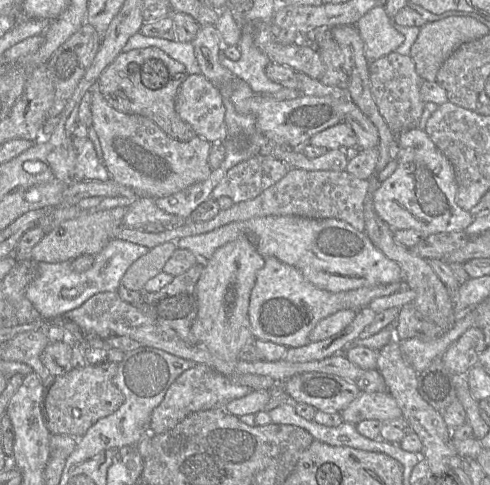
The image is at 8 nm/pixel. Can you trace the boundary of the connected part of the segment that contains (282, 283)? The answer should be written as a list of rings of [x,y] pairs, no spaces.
[[[264,257],[265,265],[257,272],[251,291],[249,320],[255,340],[284,345],[287,348],[301,347],[310,342],[309,334],[316,324],[325,317],[340,310],[360,310],[382,296],[388,296],[403,289],[409,289],[406,282],[364,286],[356,290],[332,293],[321,290],[309,283],[295,267],[275,257]]]

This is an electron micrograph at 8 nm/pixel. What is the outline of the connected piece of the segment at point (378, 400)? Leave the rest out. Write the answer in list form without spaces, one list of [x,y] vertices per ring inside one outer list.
[[[360,392],[342,412],[345,423],[358,424],[363,420],[381,422],[402,418],[403,414],[395,398],[389,392]]]

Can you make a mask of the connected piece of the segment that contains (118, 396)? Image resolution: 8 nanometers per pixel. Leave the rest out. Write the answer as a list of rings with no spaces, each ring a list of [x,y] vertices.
[[[106,363],[102,365],[87,365],[84,368],[73,368],[62,376],[51,376],[44,382],[45,389],[41,401],[41,412],[45,426],[51,434],[69,435],[74,438],[83,437],[89,428],[99,419],[114,413],[124,402],[124,396],[114,383],[119,363]]]

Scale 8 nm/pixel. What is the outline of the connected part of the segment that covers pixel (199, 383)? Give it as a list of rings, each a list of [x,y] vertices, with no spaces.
[[[196,364],[184,371],[168,388],[161,403],[152,411],[149,432],[163,434],[173,429],[178,423],[192,413],[209,410],[225,409],[232,400],[248,395],[252,390],[240,385],[205,364]]]

